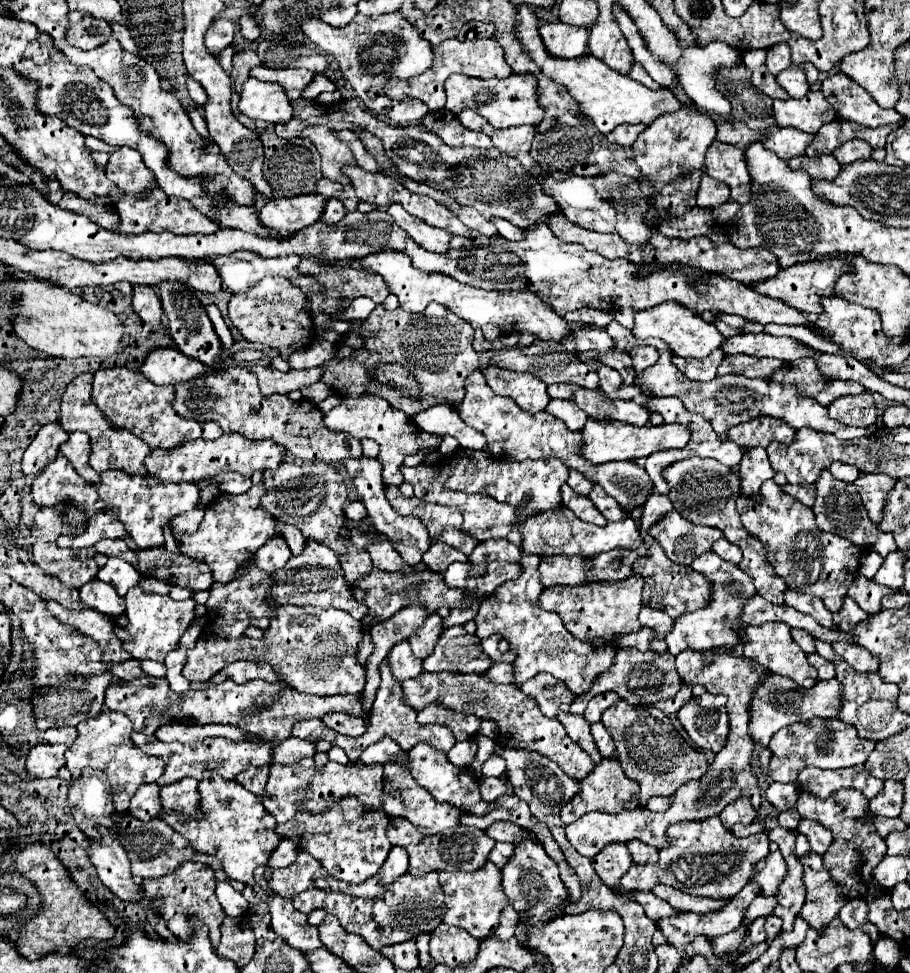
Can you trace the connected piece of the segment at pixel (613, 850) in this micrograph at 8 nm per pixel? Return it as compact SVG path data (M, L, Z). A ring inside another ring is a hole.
M611 844L607 848L603 848L603 852L599 852L595 856L595 872L597 876L615 892L615 894L621 894L629 900L635 900L633 892L631 890L621 890L617 888L619 886L619 880L621 876L625 876L627 868L633 864L631 860L631 854L627 852L627 846L625 844Z

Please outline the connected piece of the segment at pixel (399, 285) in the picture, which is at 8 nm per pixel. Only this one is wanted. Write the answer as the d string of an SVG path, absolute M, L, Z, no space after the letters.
M381 250L375 254L369 254L365 258L343 258L343 260L327 260L327 258L315 258L319 264L331 264L331 266L349 266L357 270L365 270L369 274L379 274L389 292L399 298L399 306L405 312L421 312L427 308L429 302L437 302L445 306L447 310L455 312L461 320L469 322L473 328L483 330L483 336L487 340L495 340L503 334L519 334L519 332L531 332L539 340L555 340L561 342L565 336L571 334L567 328L567 322L561 316L555 316L543 300L535 298L531 292L489 292L479 290L467 284L461 284L453 280L451 276L439 274L439 272L419 272L407 254L397 250Z

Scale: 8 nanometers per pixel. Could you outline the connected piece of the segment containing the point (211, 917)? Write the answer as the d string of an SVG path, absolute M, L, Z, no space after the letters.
M187 862L183 864L183 868L177 868L171 876L163 876L159 880L145 880L145 892L149 898L153 898L155 906L159 906L159 912L167 924L167 928L179 936L181 940L189 940L193 936L193 930L189 930L189 918L197 918L201 920L207 928L209 928L209 938L213 942L213 946L219 946L219 938L221 938L221 922L225 918L225 910L219 904L217 896L215 896L215 872L213 868L201 864L201 862Z

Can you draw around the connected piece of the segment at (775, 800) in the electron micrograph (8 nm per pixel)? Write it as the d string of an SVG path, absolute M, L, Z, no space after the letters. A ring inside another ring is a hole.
M773 782L773 784L769 784L765 796L779 812L785 812L785 810L791 810L795 806L799 790L795 784L775 784Z

